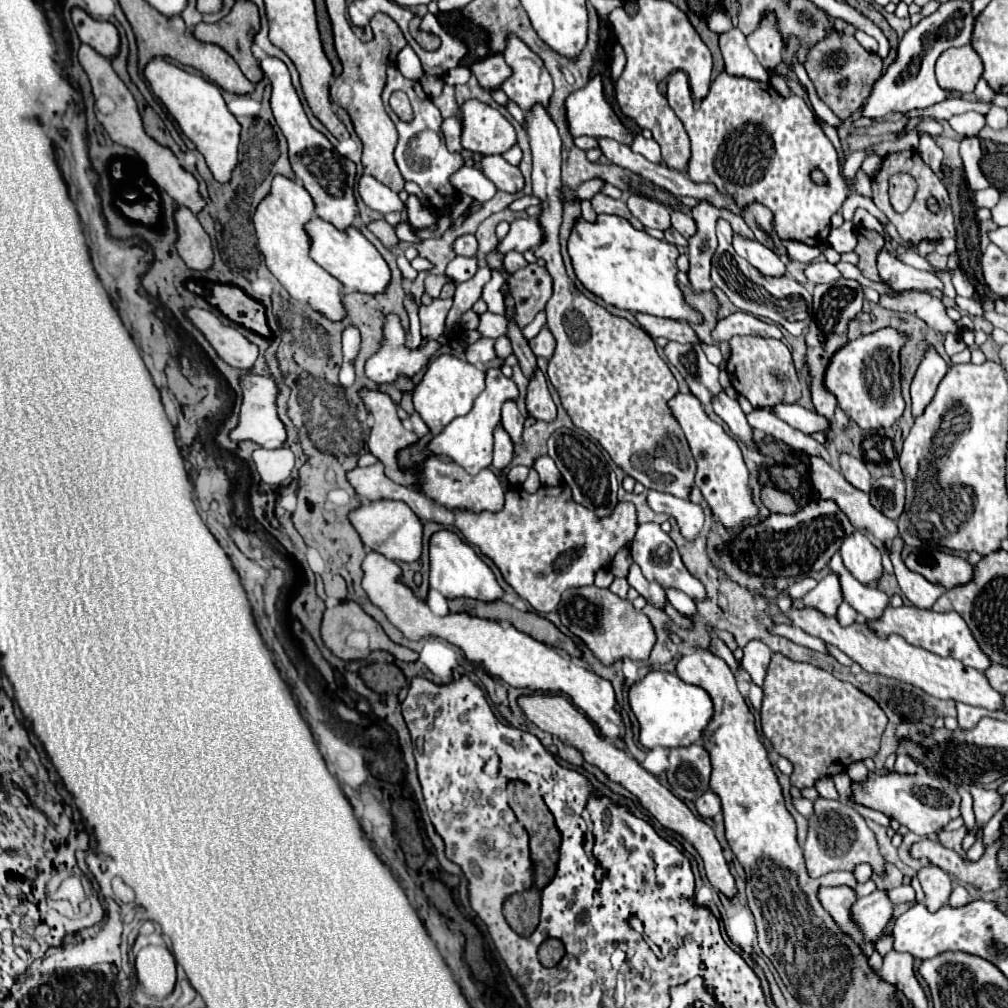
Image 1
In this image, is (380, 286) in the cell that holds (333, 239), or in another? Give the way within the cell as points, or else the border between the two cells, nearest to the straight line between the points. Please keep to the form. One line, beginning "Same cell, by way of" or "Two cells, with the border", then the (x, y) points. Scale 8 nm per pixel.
Same cell, by way of (353, 262)

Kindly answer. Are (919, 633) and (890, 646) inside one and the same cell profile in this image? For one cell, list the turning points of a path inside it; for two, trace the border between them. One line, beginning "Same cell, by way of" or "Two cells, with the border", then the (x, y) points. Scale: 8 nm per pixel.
Two cells, with the border (867, 620), (867, 623), (884, 638), (892, 634), (900, 635), (911, 645), (922, 647), (941, 657), (956, 659), (964, 665)

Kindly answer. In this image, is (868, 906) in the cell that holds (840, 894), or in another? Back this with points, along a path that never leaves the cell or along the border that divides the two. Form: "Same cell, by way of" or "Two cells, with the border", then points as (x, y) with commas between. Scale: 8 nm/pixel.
Two cells, with the border (858, 898), (858, 902), (854, 904), (853, 914), (858, 922), (860, 931), (867, 941), (875, 940), (882, 933), (888, 921), (892, 919)

